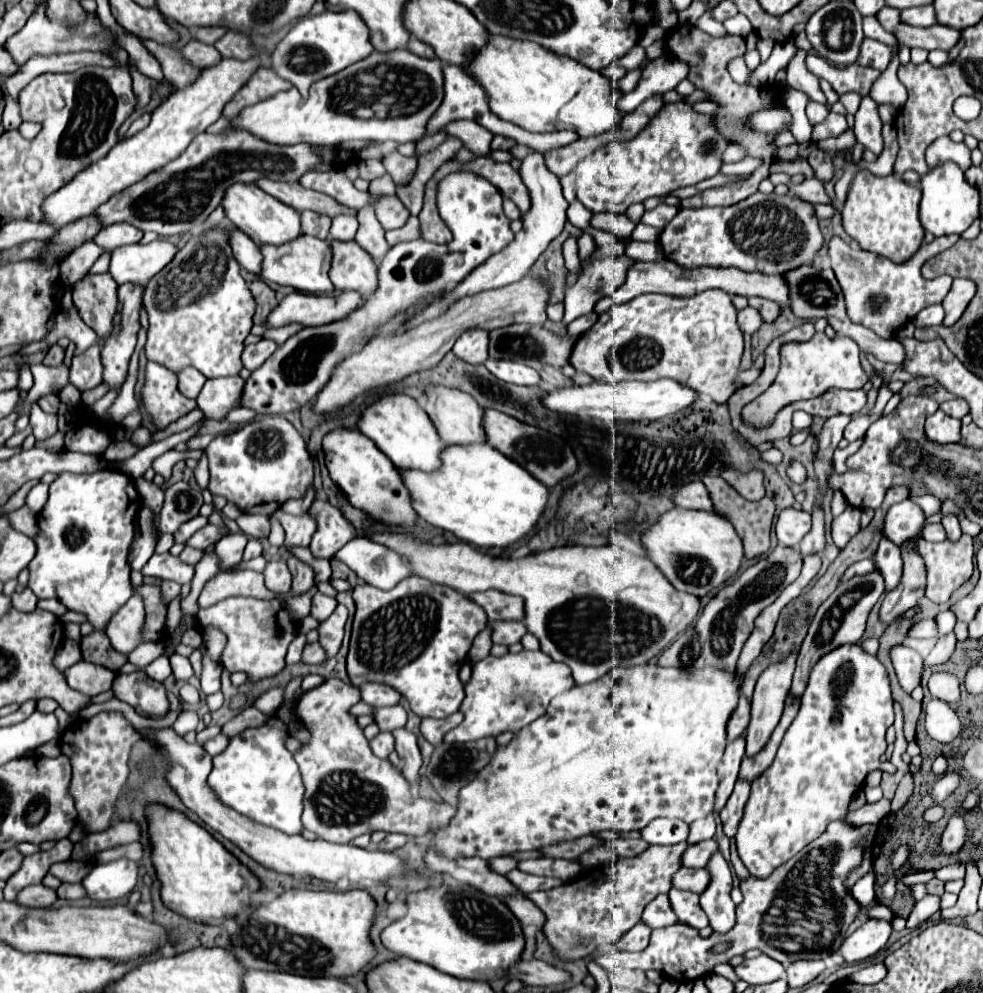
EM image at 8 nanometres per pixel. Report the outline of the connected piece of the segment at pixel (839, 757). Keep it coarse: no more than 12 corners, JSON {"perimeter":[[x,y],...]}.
{"perimeter":[[877,657],[817,661],[735,835],[753,877],[847,813],[883,765]]}

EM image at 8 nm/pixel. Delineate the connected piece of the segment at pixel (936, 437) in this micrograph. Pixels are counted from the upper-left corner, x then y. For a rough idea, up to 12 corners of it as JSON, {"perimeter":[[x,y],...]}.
{"perimeter":[[941,409],[925,421],[927,439],[941,445],[961,439],[961,421]]}

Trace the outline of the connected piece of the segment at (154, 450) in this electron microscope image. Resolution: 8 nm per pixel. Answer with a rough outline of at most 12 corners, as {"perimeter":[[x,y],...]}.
{"perimeter":[[205,419],[171,437],[139,449],[119,461],[119,469],[131,479],[151,467],[159,455],[179,443],[187,443]]}

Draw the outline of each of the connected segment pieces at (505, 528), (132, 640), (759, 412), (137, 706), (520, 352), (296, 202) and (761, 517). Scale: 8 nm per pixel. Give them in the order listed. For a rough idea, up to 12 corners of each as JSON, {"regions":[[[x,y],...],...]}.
{"regions":[[[447,445],[397,469],[423,521],[481,549],[527,535],[547,487],[503,453]],[[133,595],[107,623],[105,635],[121,653],[139,645],[145,607]],[[849,337],[787,343],[775,383],[743,407],[753,429],[779,409],[869,377]],[[145,671],[117,673],[113,697],[143,717],[169,709],[163,685]],[[541,325],[491,331],[489,357],[569,363],[573,335]],[[257,181],[265,193],[295,211],[357,215],[333,197],[299,183]],[[703,475],[713,511],[735,527],[745,559],[769,551],[775,503],[743,499]]]}

